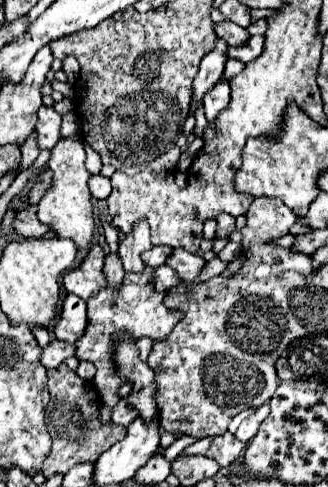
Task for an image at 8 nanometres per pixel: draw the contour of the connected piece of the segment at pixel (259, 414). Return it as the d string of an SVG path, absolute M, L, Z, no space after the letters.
M267 404L261 406L261 408L257 408L249 418L245 418L245 420L241 422L241 426L237 428L235 436L237 436L237 438L253 438L253 436L257 434L257 430L259 430L261 422L267 418L267 414L269 414L269 406L267 406Z

